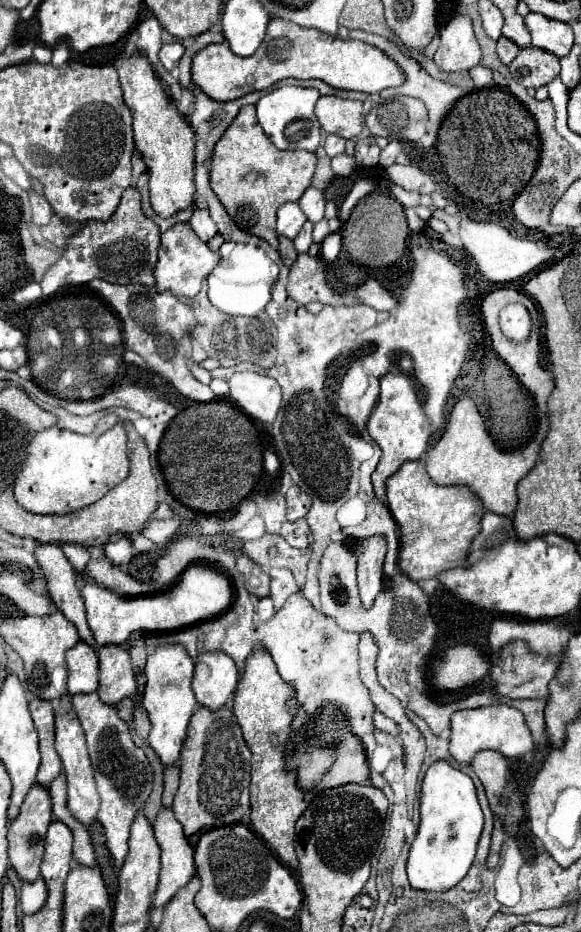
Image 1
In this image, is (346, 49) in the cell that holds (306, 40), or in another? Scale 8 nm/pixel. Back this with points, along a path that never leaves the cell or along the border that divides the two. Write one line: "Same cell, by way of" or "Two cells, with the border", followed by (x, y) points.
Same cell, by way of (344, 55)

